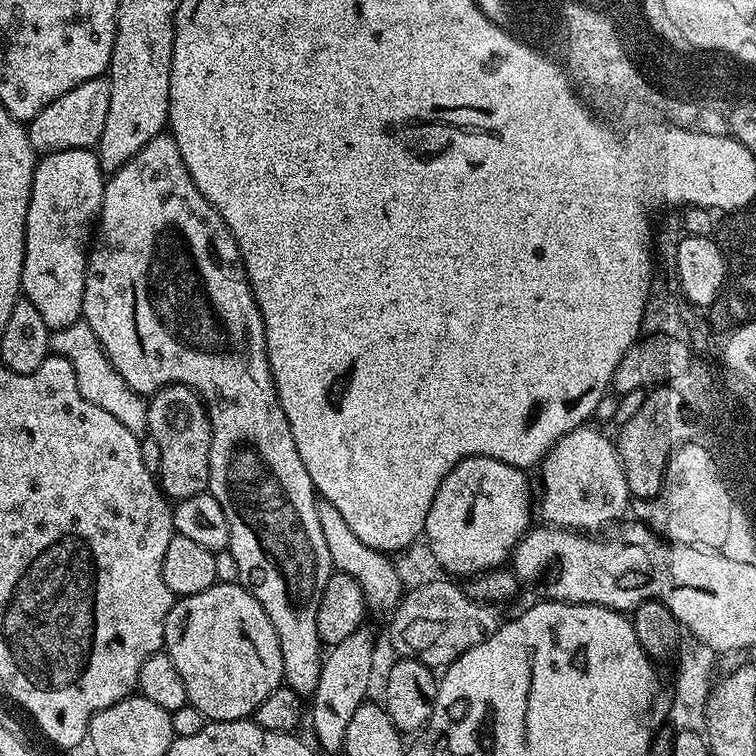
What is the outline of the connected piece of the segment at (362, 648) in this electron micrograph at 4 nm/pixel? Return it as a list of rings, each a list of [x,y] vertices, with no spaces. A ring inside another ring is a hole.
[[[361,626],[350,634],[350,638],[342,638],[342,642],[331,645],[321,659],[318,686],[310,697],[312,732],[316,735],[315,743],[321,749],[324,747],[328,752],[337,753],[343,749],[351,715],[369,699],[368,687],[372,684],[372,659],[375,656],[376,636],[368,626]]]

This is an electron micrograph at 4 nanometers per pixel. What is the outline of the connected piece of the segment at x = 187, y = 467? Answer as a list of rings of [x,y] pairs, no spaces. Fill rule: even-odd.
[[[167,384],[147,401],[147,433],[160,446],[158,482],[169,499],[184,500],[205,491],[209,482],[209,448],[212,428],[203,400],[185,384]]]

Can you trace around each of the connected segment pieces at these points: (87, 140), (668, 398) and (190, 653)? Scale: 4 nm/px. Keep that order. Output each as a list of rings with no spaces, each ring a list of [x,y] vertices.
[[[104,76],[90,82],[74,86],[54,102],[50,102],[38,115],[27,121],[26,127],[32,151],[37,154],[78,150],[79,148],[95,149],[102,138],[106,126],[106,114],[110,114],[110,86]]]
[[[656,386],[647,395],[641,399],[640,409],[619,425],[620,437],[617,435],[614,440],[626,474],[628,491],[635,499],[637,496],[640,502],[653,500],[659,494],[660,487],[664,484],[668,457],[672,455],[672,435],[686,412],[682,394],[675,386]]]
[[[217,582],[198,594],[179,597],[164,623],[163,651],[167,652],[174,666],[178,666],[178,674],[182,674],[188,703],[193,704],[208,722],[251,717],[262,698],[281,687],[284,679],[282,646],[278,646],[278,634],[270,618],[266,618],[266,610],[262,610],[243,584],[231,583]]]

